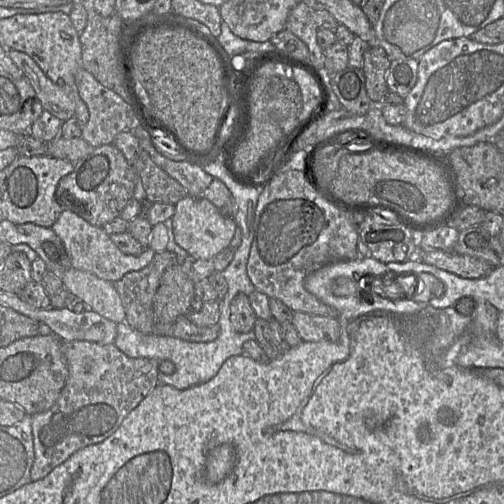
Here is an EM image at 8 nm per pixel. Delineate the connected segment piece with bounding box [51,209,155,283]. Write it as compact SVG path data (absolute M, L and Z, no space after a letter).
M63 209L51 228L61 239L73 268L90 272L111 283L122 279L129 272L142 270L152 261L155 255L155 252L150 248L144 248L139 256L122 253L103 228L89 224L73 210Z

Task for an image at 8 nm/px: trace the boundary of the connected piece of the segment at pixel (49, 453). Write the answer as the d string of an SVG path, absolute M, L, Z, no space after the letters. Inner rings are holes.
M64 341L62 352L67 360L69 376L56 401L47 411L32 416L32 432L35 459L31 468L31 480L46 477L75 452L104 441L122 424L128 414L159 384L159 365L162 361L149 358L130 358L114 343L102 345L88 341Z

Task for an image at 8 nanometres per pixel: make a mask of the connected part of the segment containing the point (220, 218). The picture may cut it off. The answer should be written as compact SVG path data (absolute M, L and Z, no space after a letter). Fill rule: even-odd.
M189 195L175 205L172 222L177 245L189 256L203 260L213 260L218 253L227 248L237 228L233 218L222 214L209 200Z

